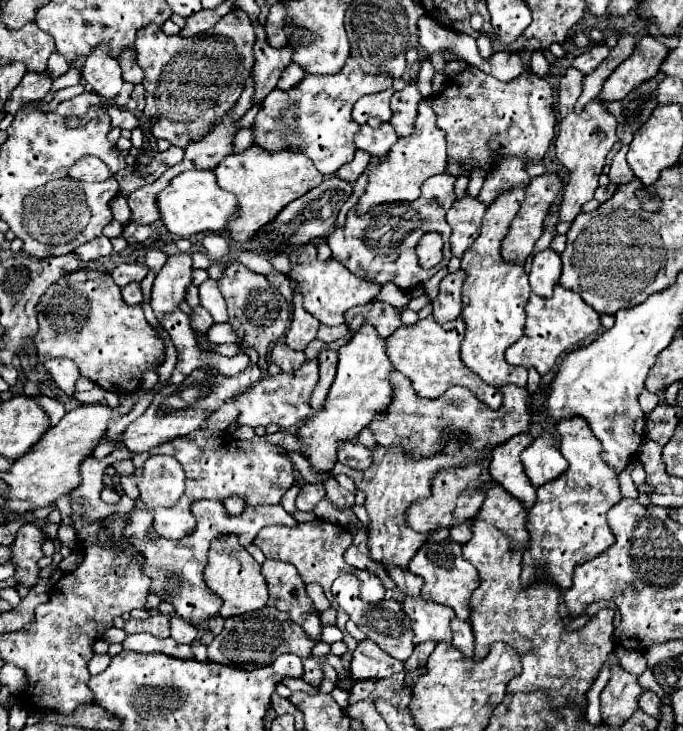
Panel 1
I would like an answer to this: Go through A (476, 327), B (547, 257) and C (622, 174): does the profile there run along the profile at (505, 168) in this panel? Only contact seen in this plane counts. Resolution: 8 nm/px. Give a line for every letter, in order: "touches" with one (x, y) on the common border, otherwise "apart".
A: touches (503, 193)
B: apart
C: apart

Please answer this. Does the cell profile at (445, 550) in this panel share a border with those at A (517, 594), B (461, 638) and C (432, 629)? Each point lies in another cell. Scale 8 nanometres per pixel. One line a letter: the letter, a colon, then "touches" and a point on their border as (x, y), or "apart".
A: touches (478, 576)
B: touches (461, 618)
C: touches (438, 603)

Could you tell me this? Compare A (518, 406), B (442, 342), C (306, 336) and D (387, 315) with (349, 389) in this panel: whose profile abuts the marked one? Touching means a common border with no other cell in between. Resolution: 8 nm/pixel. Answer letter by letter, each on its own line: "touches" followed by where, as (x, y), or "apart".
A: touches (391, 396)
B: touches (387, 355)
C: apart
D: touches (359, 329)

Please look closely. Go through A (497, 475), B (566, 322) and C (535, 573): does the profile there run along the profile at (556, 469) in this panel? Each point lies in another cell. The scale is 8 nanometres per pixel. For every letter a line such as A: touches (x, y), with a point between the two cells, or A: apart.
A: touches (523, 467)
B: apart
C: touches (566, 464)

